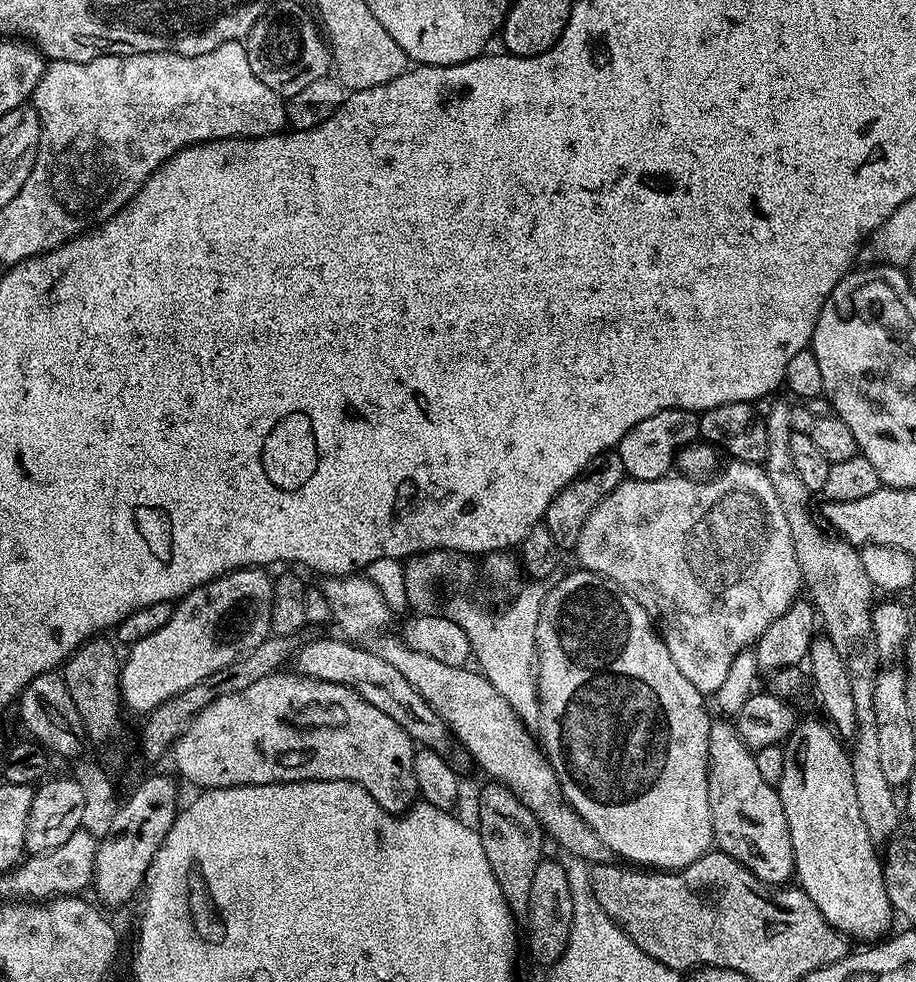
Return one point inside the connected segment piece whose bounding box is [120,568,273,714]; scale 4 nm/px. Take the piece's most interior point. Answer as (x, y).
(214, 625)

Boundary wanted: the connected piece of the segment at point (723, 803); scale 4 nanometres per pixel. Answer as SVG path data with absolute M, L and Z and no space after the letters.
M728 718L719 719L711 721L708 735L708 801L715 847L746 866L746 870L750 870L762 882L773 886L787 885L793 879L796 867L790 842L790 826L786 826L786 810L782 810L782 798L777 785L762 778L755 751L740 737L735 723Z

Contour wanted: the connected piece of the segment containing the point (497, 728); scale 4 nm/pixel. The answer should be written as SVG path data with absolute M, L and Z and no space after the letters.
M353 574L351 576L334 576L323 581L324 597L330 602L332 619L335 627L340 627L345 637L352 642L368 642L364 640L376 640L374 650L390 666L396 666L399 673L405 676L406 682L430 702L430 706L438 715L443 718L444 723L448 726L448 731L453 737L460 739L461 744L470 755L476 759L476 764L482 771L488 775L495 783L505 784L519 800L527 806L534 815L539 818L541 825L549 837L552 836L561 844L564 852L570 852L572 855L589 862L604 862L609 859L610 853L608 847L600 841L598 834L590 830L590 826L577 812L568 805L560 793L560 783L556 777L556 771L552 768L552 763L548 761L547 755L542 751L537 737L533 735L530 728L520 720L515 710L506 702L502 696L489 682L487 677L479 670L473 670L465 666L446 666L446 662L438 662L438 658L430 658L430 654L418 654L418 650L408 647L399 635L380 636L380 631L387 626L392 620L392 612L388 609L388 604L384 601L384 596L380 593L380 588L372 580L367 580L367 575Z

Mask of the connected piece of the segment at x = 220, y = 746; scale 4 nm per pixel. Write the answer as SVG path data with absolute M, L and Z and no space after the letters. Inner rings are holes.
M288 670L275 672L273 676L262 678L262 682L254 682L254 686L249 686L246 690L219 696L217 700L210 702L210 706L206 706L206 710L202 710L192 717L192 721L188 723L188 729L182 733L170 752L170 756L176 759L177 770L190 783L197 784L197 789L200 790L206 788L237 788L247 784L289 784L295 780L345 780L365 788L370 794L370 798L374 798L374 802L378 802L378 806L382 806L382 810L393 814L403 814L413 804L417 803L418 793L416 791L416 779L414 778L414 758L418 748L406 734L406 730L402 730L402 726L398 726L398 722L394 722L394 718L390 718L390 714L382 714L382 710L378 710L378 706L370 706L370 702L366 702L366 698L359 696L352 688L289 672Z

